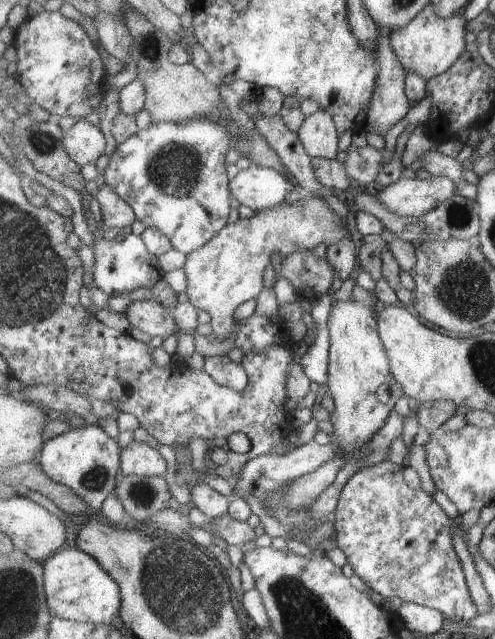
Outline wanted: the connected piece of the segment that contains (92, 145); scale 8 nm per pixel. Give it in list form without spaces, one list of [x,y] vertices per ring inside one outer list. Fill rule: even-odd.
[[[78,120],[65,135],[63,143],[67,153],[81,166],[87,163],[93,164],[105,153],[105,147],[107,147],[105,135],[101,133],[99,126],[87,120]]]

